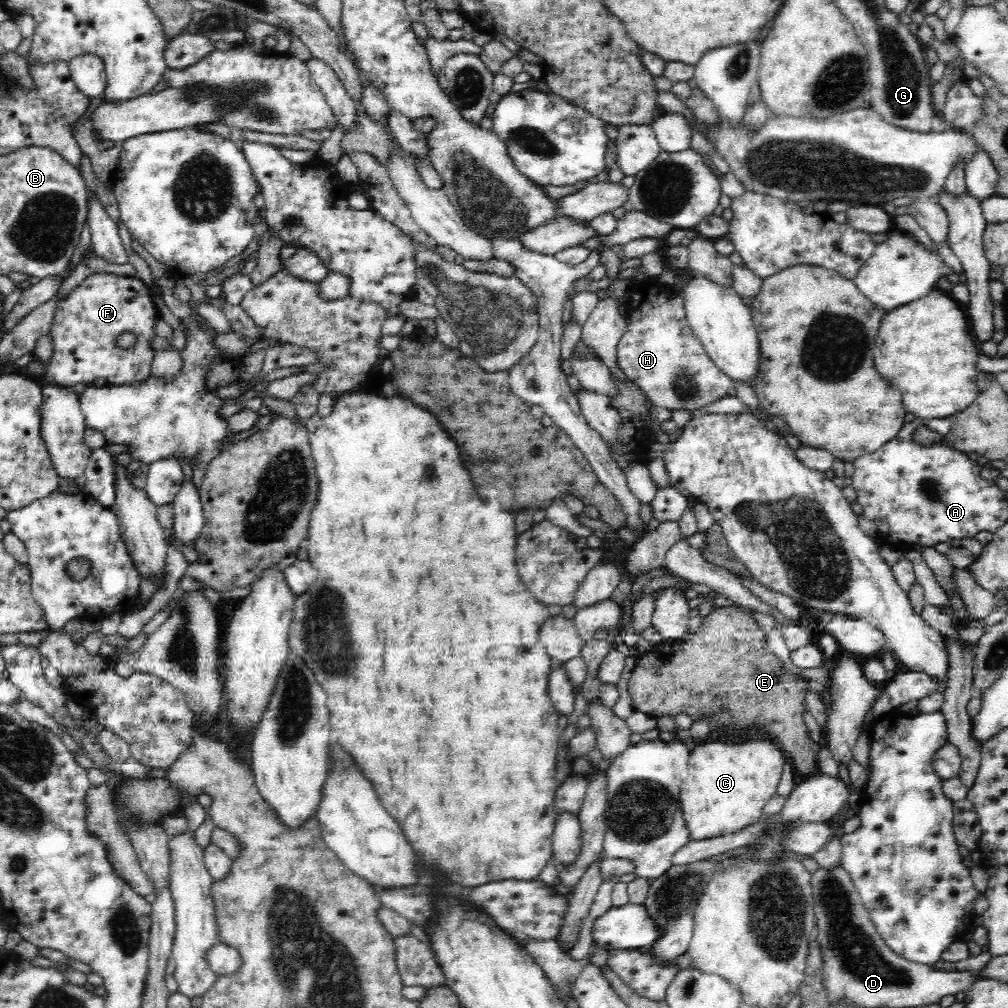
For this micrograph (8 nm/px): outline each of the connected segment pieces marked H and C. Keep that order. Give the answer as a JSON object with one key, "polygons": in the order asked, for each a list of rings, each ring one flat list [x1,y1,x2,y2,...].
{"polygons":[[[647,277,640,282,630,282,622,312,622,320,625,321,627,328,623,331,624,335,616,348,617,364,625,374,626,380,631,379,653,406,665,408,670,411,670,414,676,410,687,410,690,414,694,410,728,396,728,390,735,387,735,382,711,362,702,342,694,335,686,317,684,297,679,289,661,284,656,277]],[[746,738,744,744,720,742,700,744,691,750,679,795,689,840,702,842,736,834,764,818,763,809,776,793,785,766,783,751,771,738]]]}

